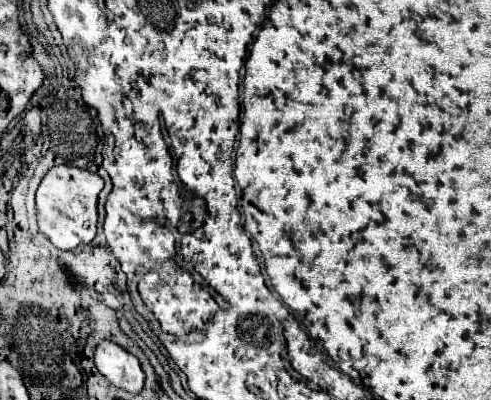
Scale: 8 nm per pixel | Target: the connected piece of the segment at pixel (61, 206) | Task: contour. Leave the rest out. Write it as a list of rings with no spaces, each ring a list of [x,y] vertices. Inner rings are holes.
[[[68,165],[52,167],[36,191],[36,215],[38,215],[40,233],[46,235],[50,243],[62,251],[72,251],[80,245],[88,245],[96,237],[96,225],[98,225],[96,205],[102,187],[104,181],[96,173]]]

